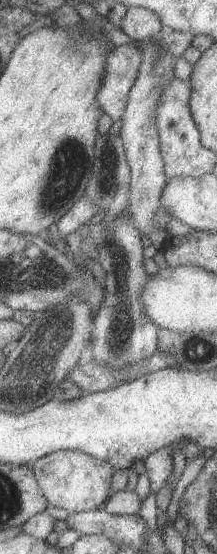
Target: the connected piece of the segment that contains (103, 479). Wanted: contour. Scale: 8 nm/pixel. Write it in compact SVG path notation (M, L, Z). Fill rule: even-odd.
M60 450L27 465L36 476L40 491L48 505L71 512L85 512L103 507L105 501L115 496L111 484L116 470L108 463L78 450Z

